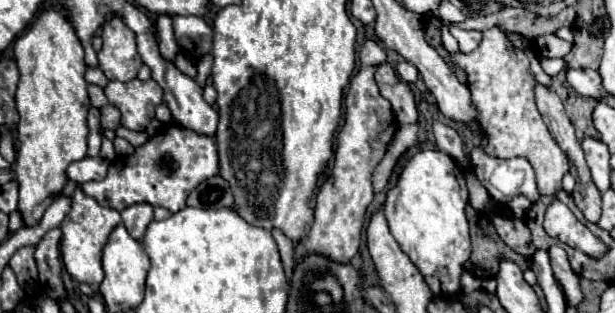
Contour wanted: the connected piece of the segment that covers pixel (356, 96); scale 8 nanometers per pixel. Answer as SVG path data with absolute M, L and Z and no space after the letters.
M367 40L359 52L361 70L351 80L349 92L345 96L345 126L337 136L337 150L331 176L319 188L315 198L315 222L307 240L295 246L295 256L305 256L307 252L323 252L329 260L339 264L347 264L357 252L361 244L361 228L367 206L373 200L371 174L379 160L383 158L393 132L397 130L397 120L393 116L391 104L379 94L377 84L373 80L373 72L379 64L385 62L385 50L375 42Z

